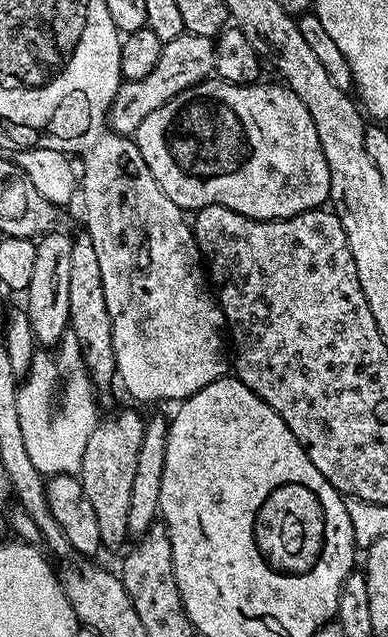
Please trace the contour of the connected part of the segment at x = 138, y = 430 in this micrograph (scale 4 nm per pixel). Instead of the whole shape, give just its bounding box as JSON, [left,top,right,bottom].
[78,408,145,549]

